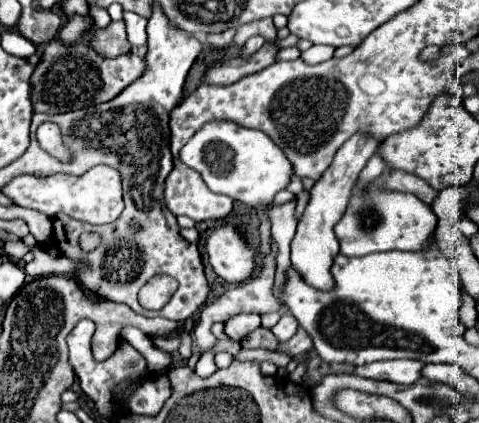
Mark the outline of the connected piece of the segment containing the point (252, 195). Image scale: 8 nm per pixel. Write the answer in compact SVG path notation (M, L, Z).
M210 122L188 140L180 150L180 158L190 168L198 170L212 192L226 194L232 200L238 200L246 206L272 204L274 196L284 190L292 176L294 168L284 152L260 130L242 128L232 122Z

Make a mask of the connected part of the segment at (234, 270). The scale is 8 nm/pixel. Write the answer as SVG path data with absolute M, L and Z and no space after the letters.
M228 226L214 230L206 242L206 250L214 272L230 284L244 282L256 268L256 252L236 230L228 230Z

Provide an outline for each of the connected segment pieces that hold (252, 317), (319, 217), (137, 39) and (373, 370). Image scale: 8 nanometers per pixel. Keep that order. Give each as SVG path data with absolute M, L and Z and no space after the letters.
M238 314L228 320L227 336L234 341L240 341L244 336L261 326L258 314Z
M356 132L354 136L350 136L340 146L340 150L336 152L336 156L334 156L332 164L328 166L328 170L308 190L310 198L308 198L306 210L304 210L300 222L298 222L298 232L296 232L294 240L292 240L292 264L300 272L300 276L314 288L330 290L334 286L330 266L332 266L334 256L340 252L338 238L334 236L334 224L342 218L342 214L344 214L344 210L348 206L352 186L358 180L358 174L366 166L368 158L372 154L376 154L378 144L380 144L380 140L376 140L372 134Z
M124 12L124 22L126 22L126 34L130 46L142 46L146 44L146 18L134 14L134 12Z
M384 360L358 366L354 374L372 378L372 380L388 380L396 384L414 384L420 378L420 370L424 362L420 360Z

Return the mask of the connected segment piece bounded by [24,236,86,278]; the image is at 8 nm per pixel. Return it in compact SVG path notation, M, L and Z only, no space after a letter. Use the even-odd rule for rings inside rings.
M26 236L24 242L32 248L32 254L34 254L34 260L28 262L24 266L26 274L32 276L32 278L44 278L44 276L60 276L60 274L70 274L72 268L82 268L86 262L72 262L64 256L58 256L58 258L50 258L46 252L42 252L40 248L36 248L36 240L32 236Z

